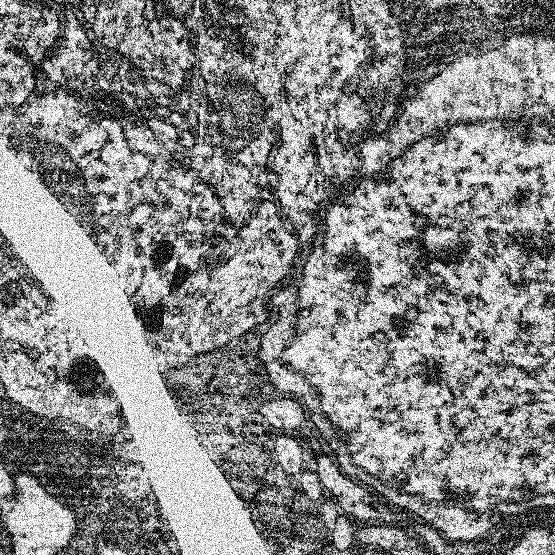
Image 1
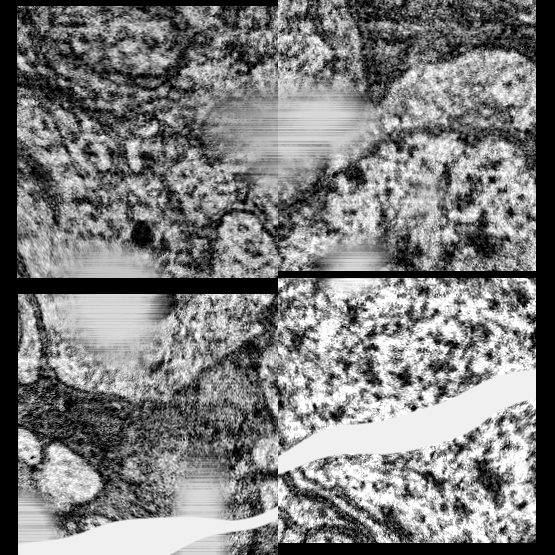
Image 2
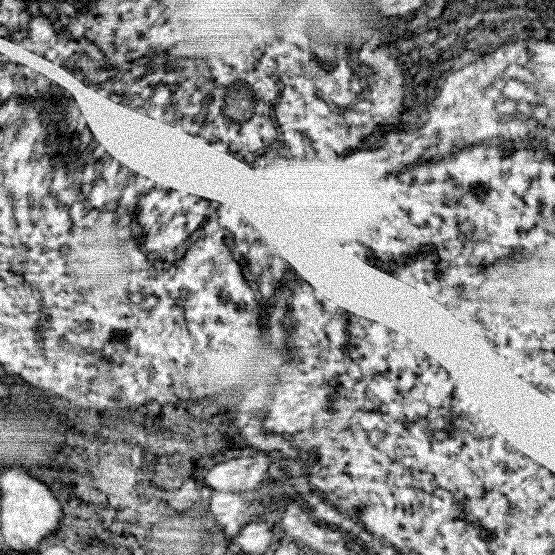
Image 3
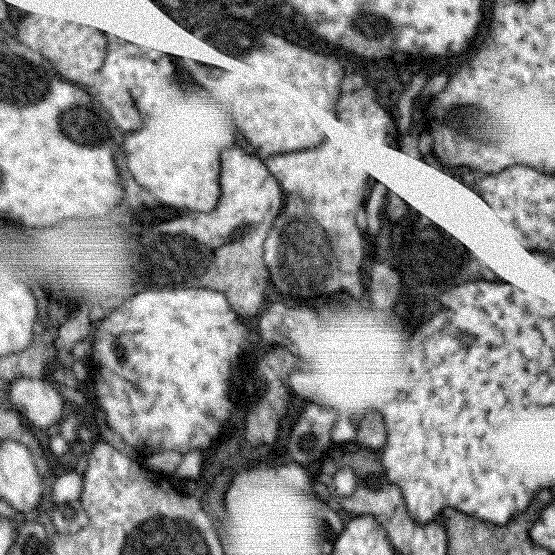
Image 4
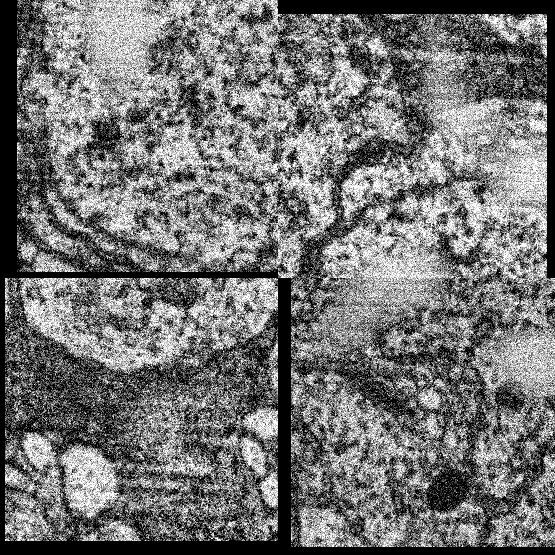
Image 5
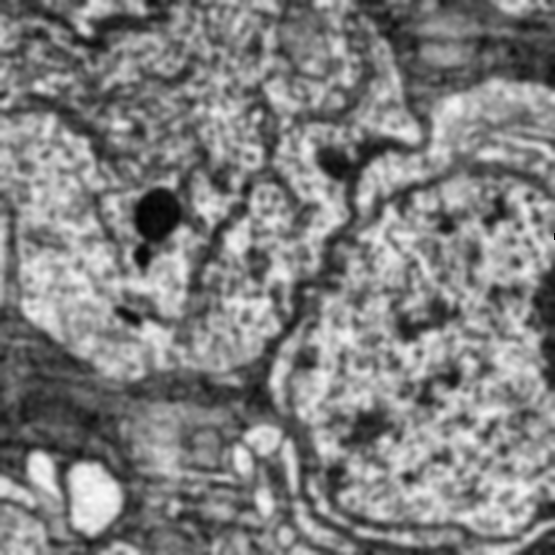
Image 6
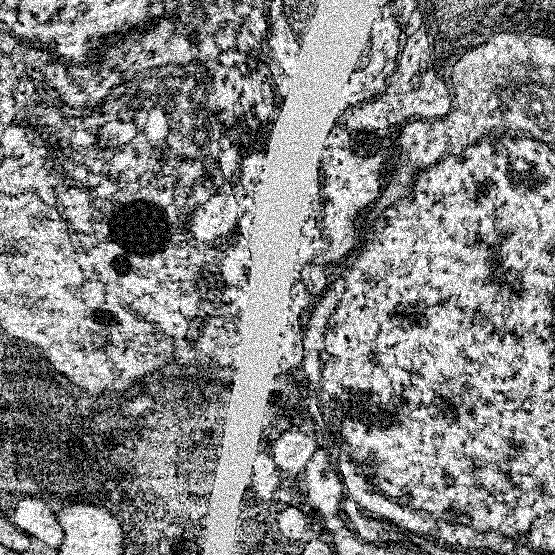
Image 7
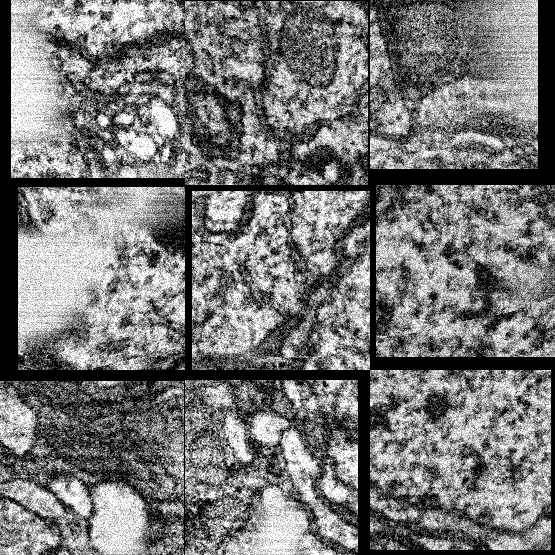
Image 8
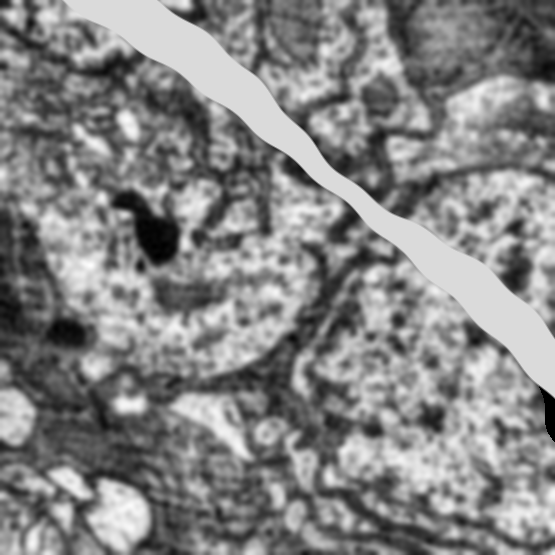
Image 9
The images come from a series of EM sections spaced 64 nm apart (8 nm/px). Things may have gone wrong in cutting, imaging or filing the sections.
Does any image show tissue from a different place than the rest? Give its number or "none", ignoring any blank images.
4

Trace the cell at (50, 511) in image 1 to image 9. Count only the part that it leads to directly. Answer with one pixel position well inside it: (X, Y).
(118, 524)

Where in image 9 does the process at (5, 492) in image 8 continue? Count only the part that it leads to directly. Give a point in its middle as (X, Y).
(21, 477)

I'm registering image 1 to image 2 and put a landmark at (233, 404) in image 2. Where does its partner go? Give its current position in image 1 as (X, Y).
(231, 372)

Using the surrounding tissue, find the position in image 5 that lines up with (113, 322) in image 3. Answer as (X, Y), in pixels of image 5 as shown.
(147, 285)

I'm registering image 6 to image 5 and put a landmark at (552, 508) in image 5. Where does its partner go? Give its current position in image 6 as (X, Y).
(262, 244)

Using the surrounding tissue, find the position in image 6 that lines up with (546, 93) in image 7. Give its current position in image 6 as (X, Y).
(531, 135)

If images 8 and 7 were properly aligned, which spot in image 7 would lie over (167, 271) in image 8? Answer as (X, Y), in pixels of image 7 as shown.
(142, 276)

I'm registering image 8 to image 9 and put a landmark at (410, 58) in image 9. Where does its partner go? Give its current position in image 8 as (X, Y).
(399, 64)

